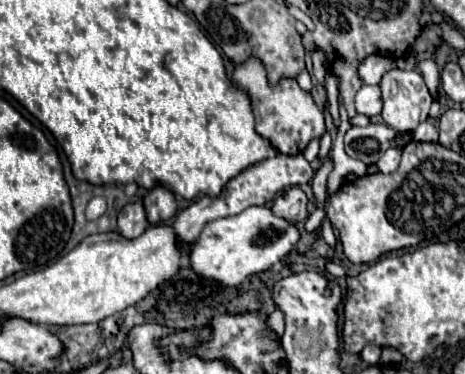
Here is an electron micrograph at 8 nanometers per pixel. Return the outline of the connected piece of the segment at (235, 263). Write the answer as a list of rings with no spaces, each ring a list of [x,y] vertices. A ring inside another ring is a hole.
[[[254,205],[234,217],[222,217],[208,223],[190,253],[190,265],[206,279],[238,287],[248,275],[266,271],[300,241],[300,231],[292,221],[276,217],[270,207]]]

